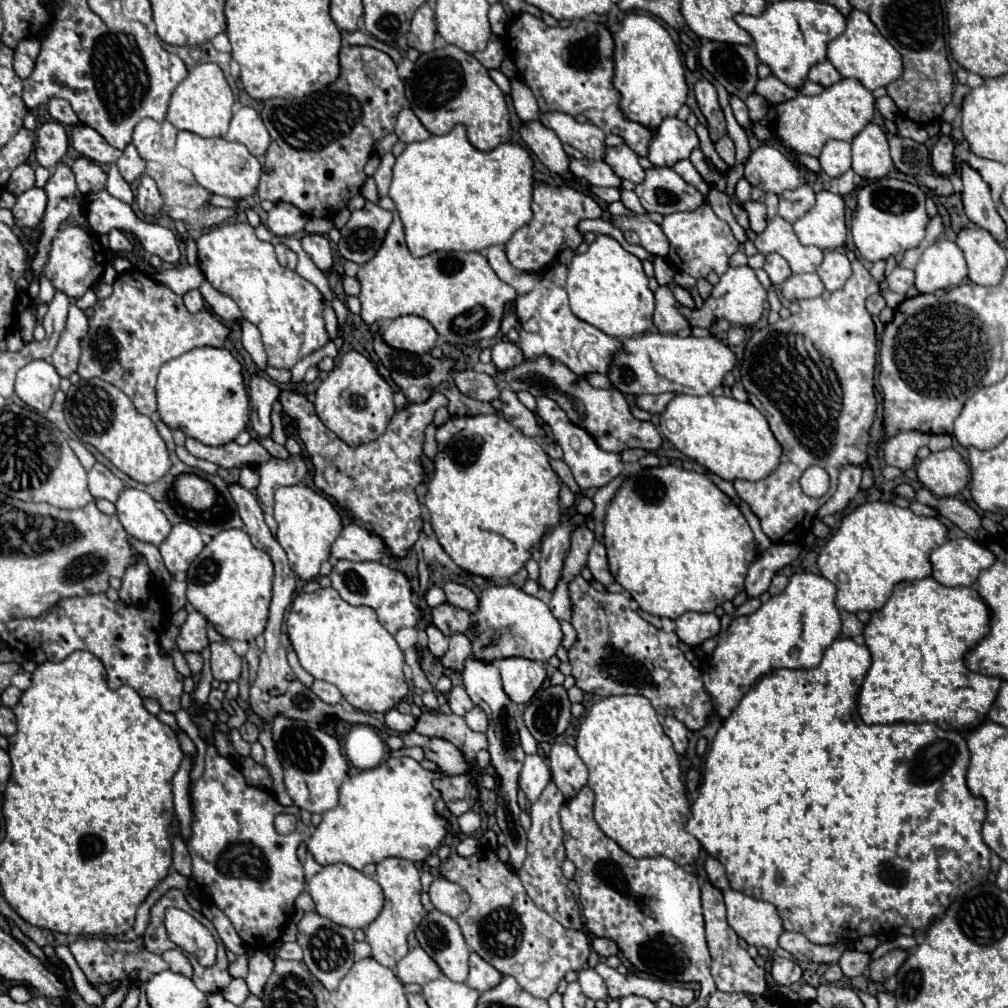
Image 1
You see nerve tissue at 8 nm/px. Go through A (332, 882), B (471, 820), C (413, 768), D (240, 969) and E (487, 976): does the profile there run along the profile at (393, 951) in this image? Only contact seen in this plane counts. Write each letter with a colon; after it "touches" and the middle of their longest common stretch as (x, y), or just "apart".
A: touches (383, 902)
B: apart
C: touches (398, 857)
D: apart
E: apart

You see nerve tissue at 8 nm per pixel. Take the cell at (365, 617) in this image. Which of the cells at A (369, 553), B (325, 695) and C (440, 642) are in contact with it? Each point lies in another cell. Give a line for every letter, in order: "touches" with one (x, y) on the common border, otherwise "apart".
A: apart
B: touches (333, 685)
C: apart

